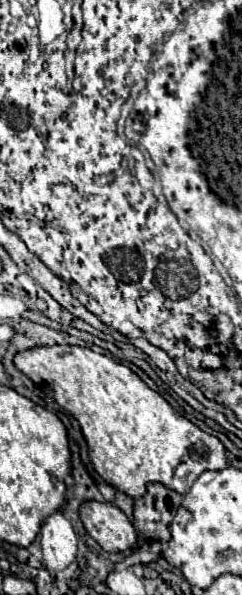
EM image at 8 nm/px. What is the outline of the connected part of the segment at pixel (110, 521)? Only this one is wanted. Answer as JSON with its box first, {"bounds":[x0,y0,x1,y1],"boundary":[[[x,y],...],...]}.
{"bounds":[80,502,138,552],"boundary":[[[84,502],[80,520],[86,532],[108,552],[122,552],[134,548],[138,534],[126,514],[112,502]]]}

